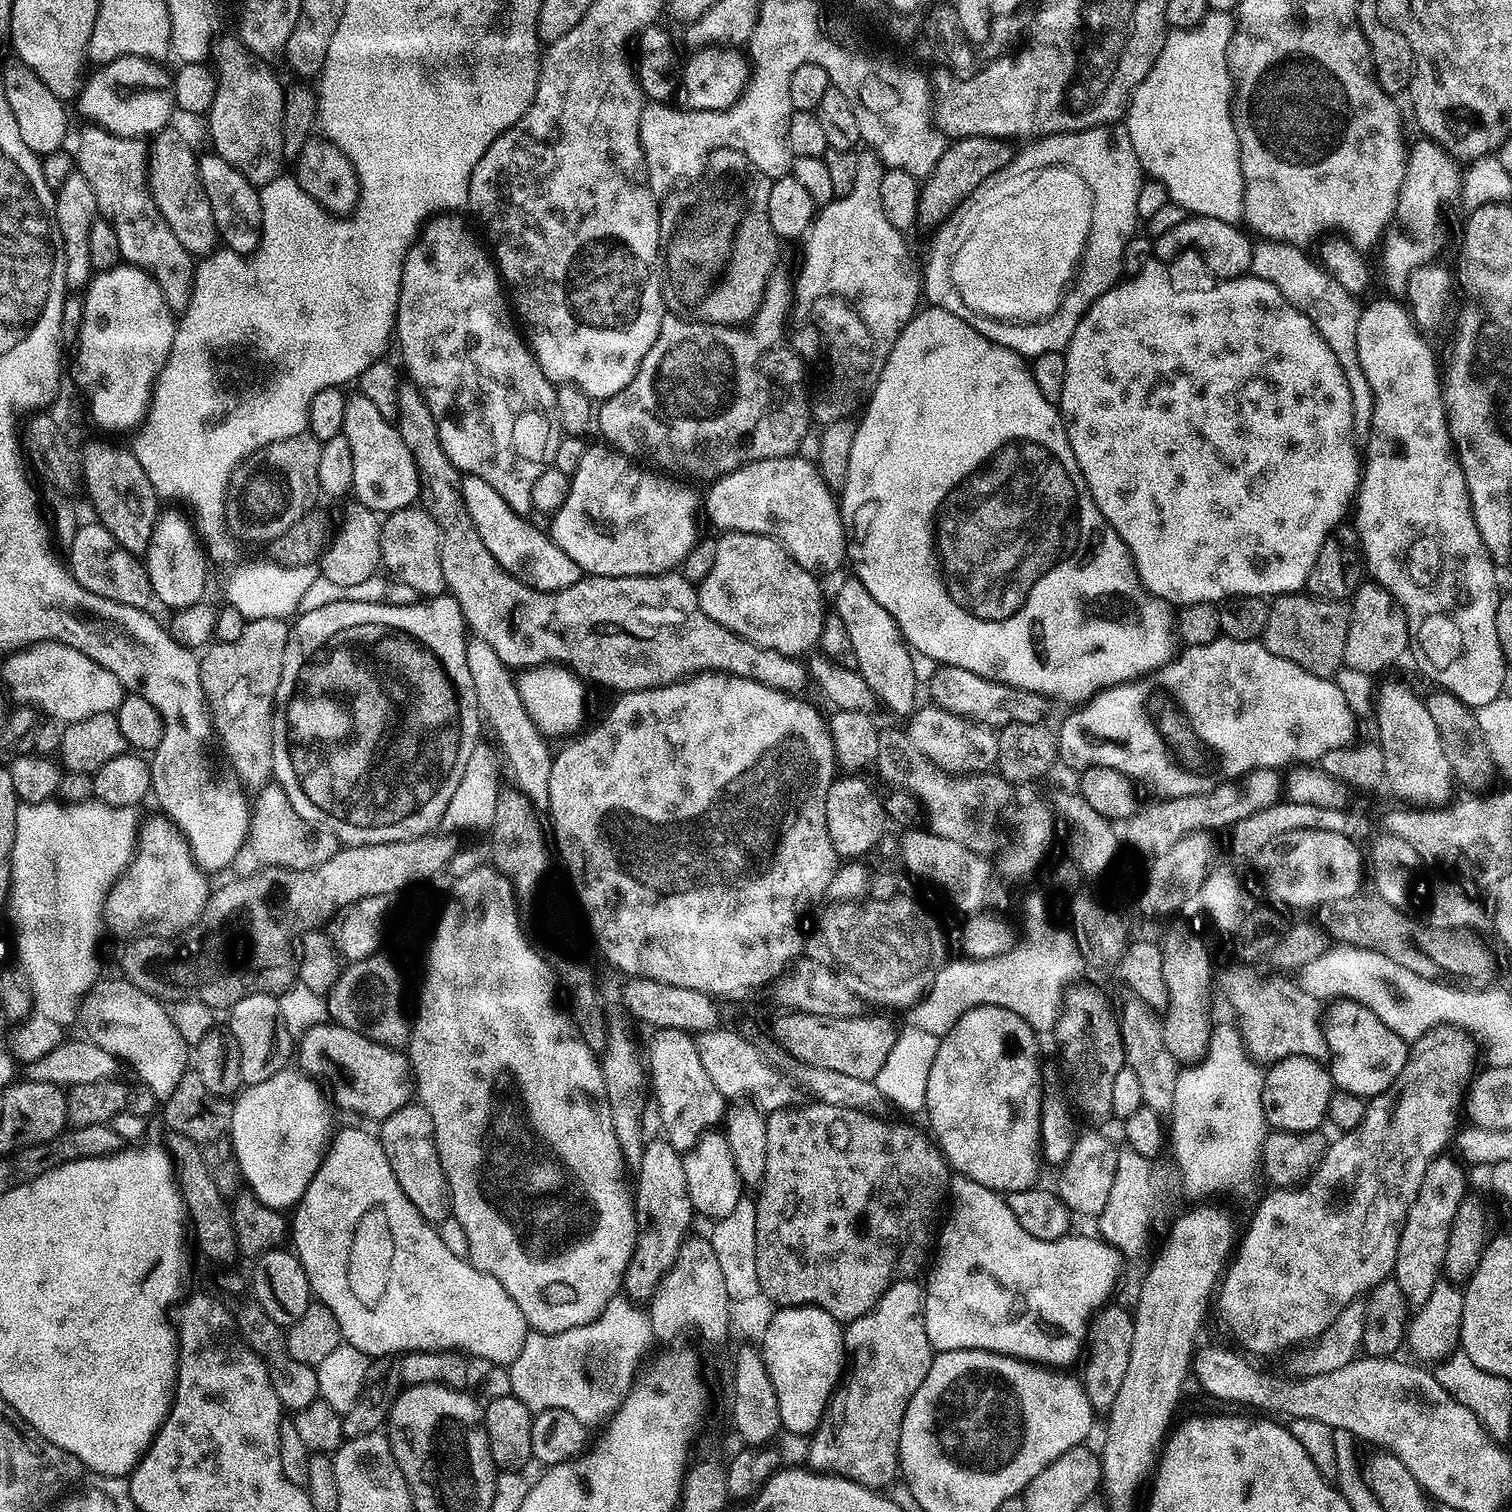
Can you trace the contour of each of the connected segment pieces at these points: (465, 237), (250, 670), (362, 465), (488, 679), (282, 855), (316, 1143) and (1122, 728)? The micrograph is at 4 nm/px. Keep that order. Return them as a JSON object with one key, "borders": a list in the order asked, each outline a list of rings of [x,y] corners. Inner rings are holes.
{"borders":[[[[437,214],[421,227],[420,235],[412,244],[412,249],[406,254],[402,266],[402,282],[400,283],[400,297],[396,307],[394,336],[397,341],[400,339],[400,356],[404,359],[409,374],[412,375],[409,376],[411,383],[419,388],[434,414],[434,422],[438,426],[438,434],[442,442],[442,450],[446,450],[446,458],[450,458],[450,462],[467,475],[482,478],[482,482],[494,486],[494,490],[498,490],[498,494],[502,496],[502,502],[506,502],[506,506],[510,510],[524,518],[533,511],[532,491],[534,490],[534,482],[538,482],[542,470],[553,467],[554,454],[558,454],[558,442],[562,433],[556,413],[556,388],[546,378],[546,374],[542,374],[525,337],[517,329],[517,333],[512,329],[510,321],[504,320],[507,318],[508,312],[510,316],[510,300],[506,295],[506,288],[502,283],[500,269],[495,259],[482,243],[481,237],[477,236],[468,229],[467,222],[460,217],[460,214]]],[[[258,618],[245,623],[242,634],[235,642],[216,642],[199,657],[202,690],[208,699],[208,709],[212,714],[215,733],[224,742],[224,748],[232,759],[231,768],[245,785],[260,786],[272,776],[272,709],[276,703],[278,690],[277,658],[286,654],[288,641],[287,619]]],[[[359,394],[348,396],[346,402],[346,418],[343,433],[346,442],[350,442],[350,458],[354,458],[354,482],[352,492],[355,499],[366,505],[371,512],[387,514],[403,508],[411,508],[417,503],[420,494],[420,479],[414,466],[414,458],[410,458],[410,450],[406,450],[406,442],[402,442],[402,434],[396,429],[393,421],[385,418],[370,402],[370,398]]],[[[472,636],[466,646],[466,666],[470,666],[474,698],[478,698],[483,723],[492,727],[497,740],[495,743],[506,761],[507,771],[509,768],[516,779],[515,787],[524,793],[537,813],[547,813],[550,802],[550,766],[554,752],[553,749],[548,749],[549,741],[530,718],[513,673],[504,665],[502,658],[498,658],[492,647],[477,636]]],[[[268,782],[259,789],[260,792],[250,804],[248,833],[230,865],[237,877],[249,876],[261,872],[264,868],[289,868],[290,870],[310,870],[322,866],[339,848],[339,838],[324,828],[318,828],[294,806],[290,806],[290,798],[286,798],[286,790],[275,782]]],[[[285,1070],[274,1074],[274,1078],[266,1078],[266,1082],[247,1085],[232,1104],[232,1148],[236,1151],[243,1183],[267,1208],[277,1210],[291,1209],[302,1198],[306,1186],[310,1186],[318,1166],[324,1160],[334,1132],[333,1109],[325,1089],[303,1071],[292,1071]]],[[[1221,638],[1206,646],[1187,646],[1180,651],[1177,651],[1172,659],[1167,660],[1163,666],[1154,669],[1153,672],[1145,672],[1136,680],[1128,680],[1125,684],[1101,688],[1088,700],[1073,707],[1072,713],[1061,722],[1060,728],[1058,727],[1059,759],[1065,760],[1070,767],[1076,768],[1076,770],[1090,767],[1112,767],[1137,785],[1145,784],[1153,792],[1153,797],[1170,800],[1202,795],[1204,792],[1210,792],[1217,785],[1239,781],[1258,770],[1266,770],[1267,768],[1284,770],[1289,766],[1308,766],[1314,762],[1311,760],[1323,761],[1324,755],[1330,750],[1347,748],[1357,739],[1356,724],[1358,724],[1358,717],[1352,713],[1350,706],[1346,706],[1346,698],[1342,698],[1342,690],[1338,690],[1335,679],[1316,677],[1304,670],[1302,666],[1287,661],[1286,658],[1276,657],[1260,640]]]]}

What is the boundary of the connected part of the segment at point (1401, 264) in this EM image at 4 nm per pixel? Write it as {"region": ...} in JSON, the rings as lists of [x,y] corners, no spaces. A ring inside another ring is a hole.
{"region":[[[1420,138],[1416,145],[1409,147],[1406,152],[1404,177],[1400,193],[1396,196],[1396,215],[1394,223],[1385,231],[1382,237],[1384,248],[1384,280],[1388,283],[1389,293],[1404,294],[1410,282],[1412,272],[1423,264],[1431,263],[1440,248],[1440,231],[1444,228],[1444,200],[1461,199],[1462,164],[1452,156],[1441,144],[1434,140]]]}

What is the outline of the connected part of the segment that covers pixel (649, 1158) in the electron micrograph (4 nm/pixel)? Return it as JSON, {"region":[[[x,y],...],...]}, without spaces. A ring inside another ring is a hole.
{"region":[[[667,1138],[660,1140],[649,1139],[644,1145],[642,1166],[634,1176],[634,1207],[636,1210],[636,1249],[632,1252],[630,1262],[626,1266],[624,1275],[623,1295],[633,1302],[651,1301],[668,1271],[676,1265],[680,1251],[685,1241],[689,1239],[688,1231],[692,1228],[694,1209],[690,1202],[690,1194],[686,1186],[686,1170],[684,1169],[684,1156],[674,1146],[670,1146]]]}

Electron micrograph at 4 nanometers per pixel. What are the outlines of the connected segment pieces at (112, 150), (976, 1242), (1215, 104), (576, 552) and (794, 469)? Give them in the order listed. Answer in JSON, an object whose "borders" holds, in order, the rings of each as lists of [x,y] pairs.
{"borders":[[[[87,127],[80,136],[80,149],[75,149],[77,169],[94,189],[97,213],[114,226],[118,234],[118,250],[123,263],[149,272],[158,282],[173,313],[183,313],[192,297],[194,257],[174,238],[174,230],[166,226],[166,218],[154,206],[148,189],[148,154],[143,139],[114,136],[104,128]]],[[[953,1175],[948,1190],[952,1213],[944,1229],[943,1224],[939,1229],[932,1269],[931,1264],[927,1269],[928,1284],[923,1285],[926,1334],[933,1349],[953,1352],[976,1348],[979,1352],[997,1352],[1045,1366],[1068,1366],[1064,1364],[1079,1357],[1085,1347],[1090,1319],[1109,1303],[1108,1295],[1116,1288],[1122,1263],[1120,1251],[1095,1235],[1069,1234],[1061,1240],[1042,1242],[1018,1226],[1018,1218],[1014,1218],[1001,1193],[965,1176]]],[[[1209,11],[1205,19],[1193,28],[1169,31],[1168,35],[1164,37],[1162,54],[1158,54],[1158,58],[1154,62],[1150,74],[1146,74],[1144,81],[1134,90],[1132,101],[1128,103],[1126,113],[1126,131],[1140,167],[1151,179],[1159,182],[1167,190],[1169,201],[1182,206],[1185,213],[1194,216],[1205,216],[1206,218],[1218,218],[1227,224],[1239,221],[1244,214],[1244,179],[1242,178],[1242,170],[1240,169],[1240,147],[1236,141],[1236,128],[1232,121],[1234,77],[1228,71],[1228,47],[1232,41],[1233,31],[1233,17],[1227,12],[1214,11]]],[[[589,446],[586,454],[582,454],[582,462],[578,462],[578,470],[571,476],[570,494],[566,494],[566,502],[562,502],[562,506],[551,517],[552,528],[550,527],[550,535],[552,541],[562,550],[566,550],[566,554],[570,554],[570,558],[574,558],[574,562],[578,562],[581,573],[588,576],[660,576],[663,572],[679,569],[680,565],[684,563],[686,554],[690,554],[690,550],[698,539],[698,533],[696,533],[698,496],[696,500],[696,492],[692,489],[695,487],[689,486],[687,483],[681,482],[679,479],[667,474],[649,470],[647,467],[629,460],[628,457],[617,452],[611,446],[603,447],[595,448],[595,446]]],[[[800,454],[783,456],[782,458],[770,458],[769,460],[759,460],[753,464],[743,464],[741,468],[735,468],[732,472],[726,472],[719,480],[711,481],[708,497],[703,497],[702,508],[708,511],[708,520],[714,527],[720,528],[724,532],[757,532],[763,536],[774,538],[783,546],[794,558],[794,562],[798,562],[798,566],[802,566],[813,574],[821,574],[820,572],[836,572],[840,568],[840,563],[845,563],[846,553],[848,551],[848,539],[844,536],[844,523],[840,517],[840,506],[837,497],[831,489],[826,487],[825,482],[820,477],[819,470],[816,469],[815,463],[811,459],[803,460]]]]}

